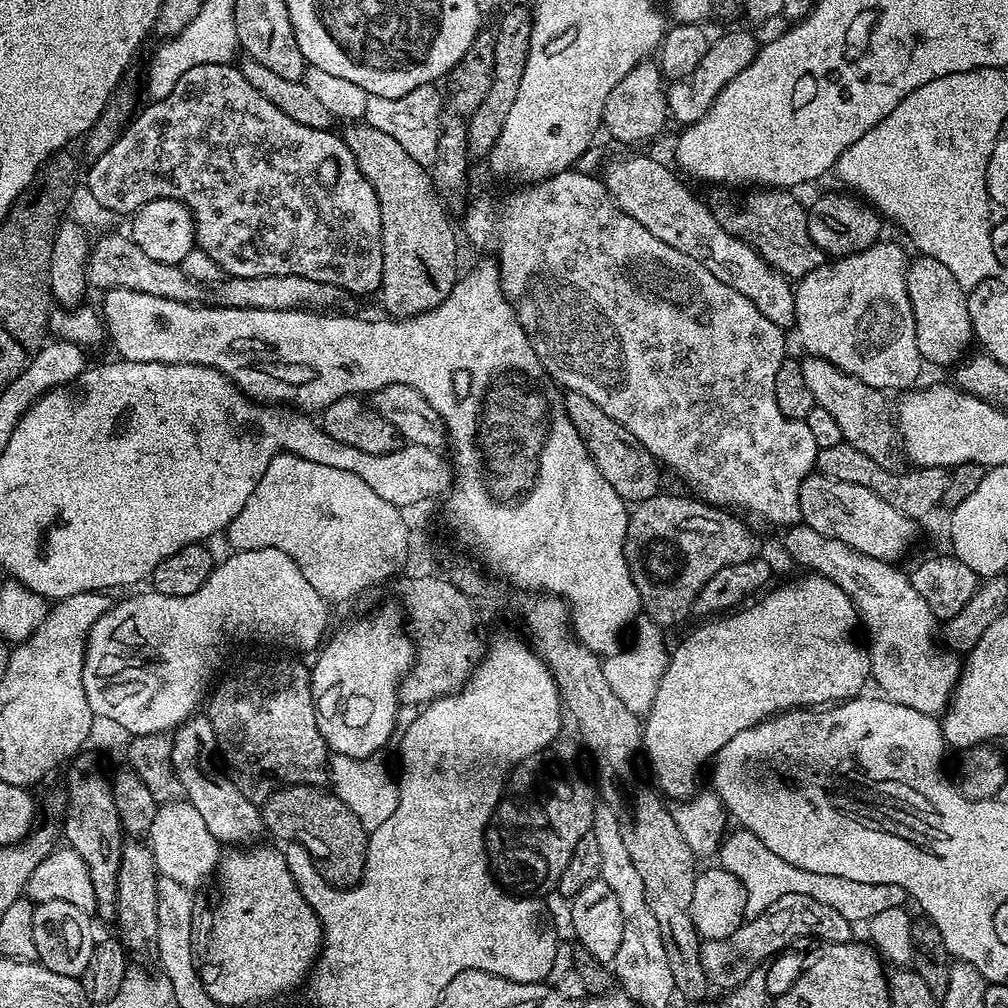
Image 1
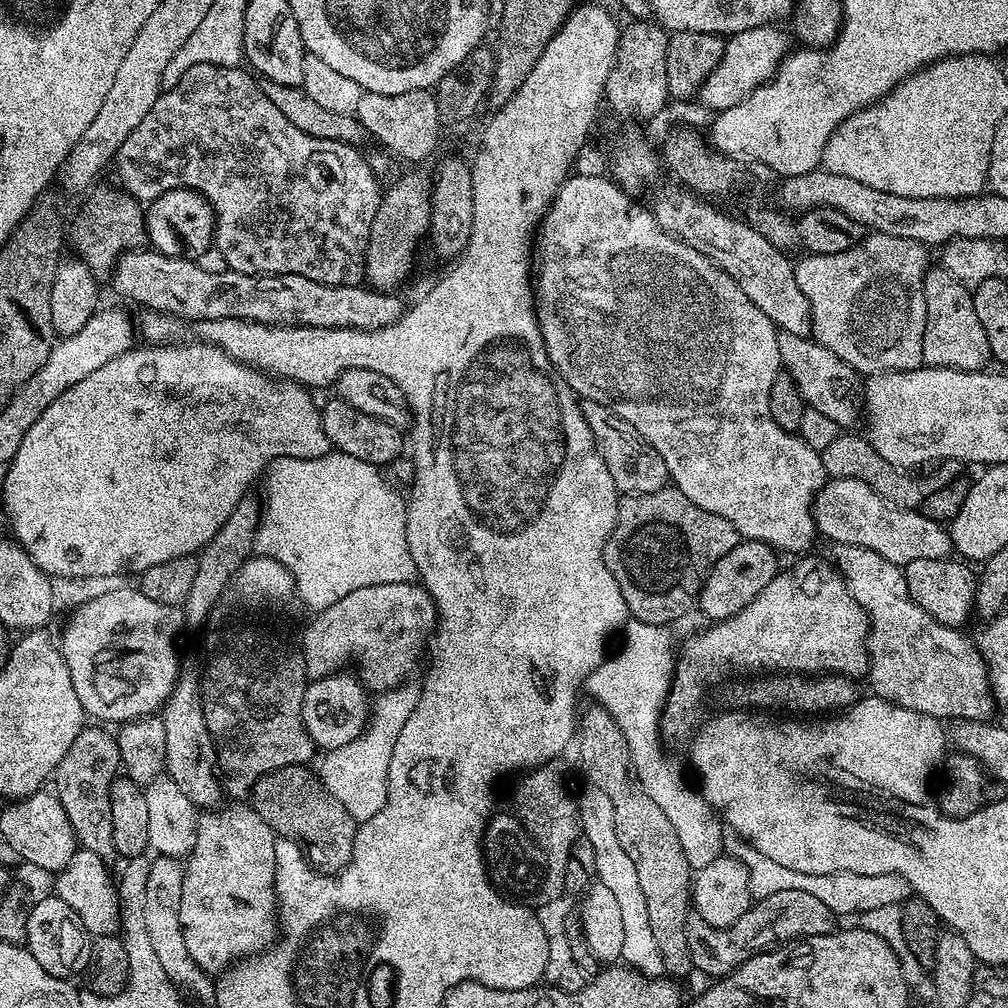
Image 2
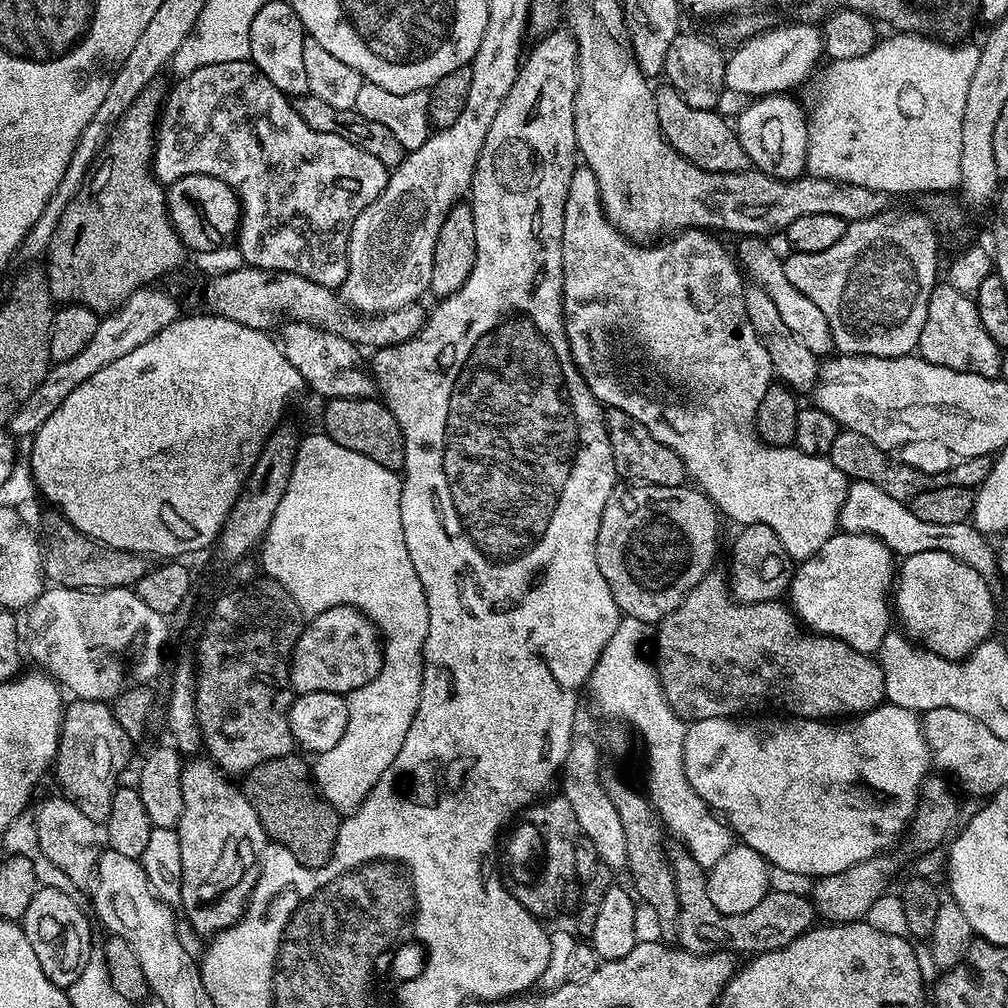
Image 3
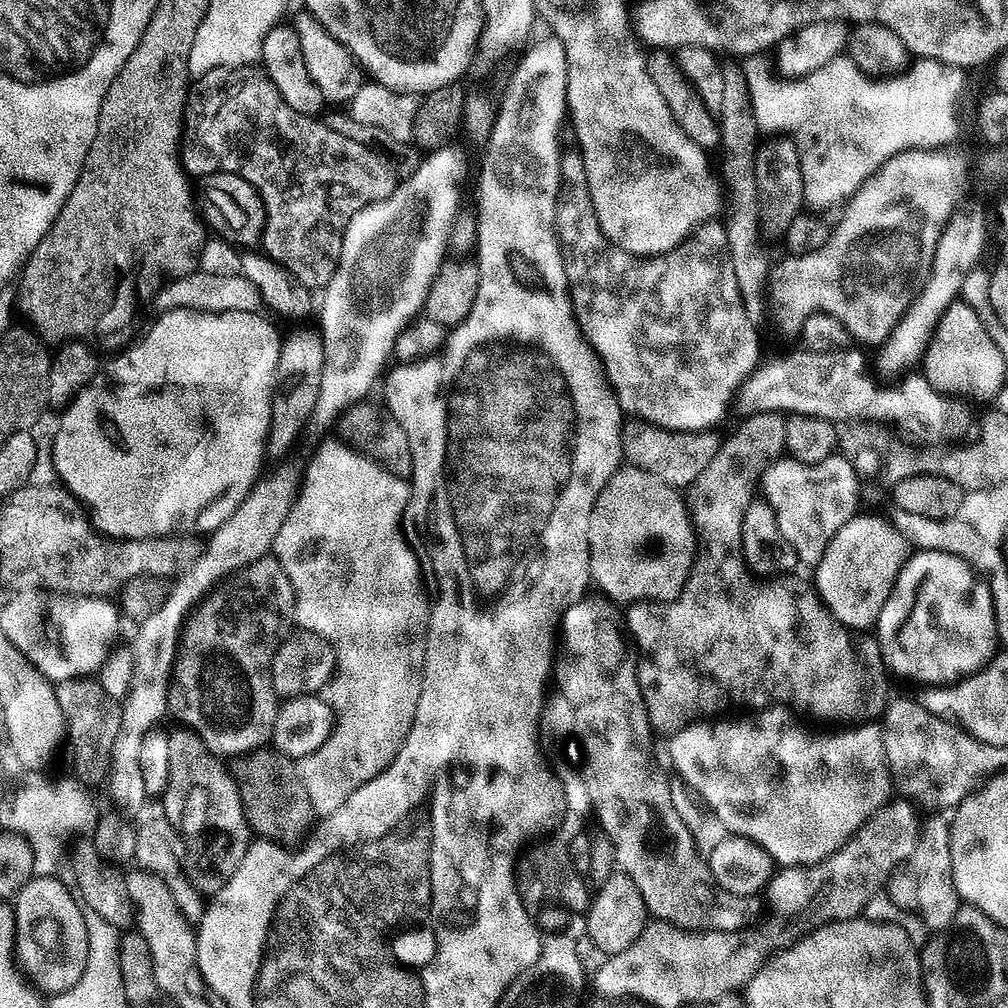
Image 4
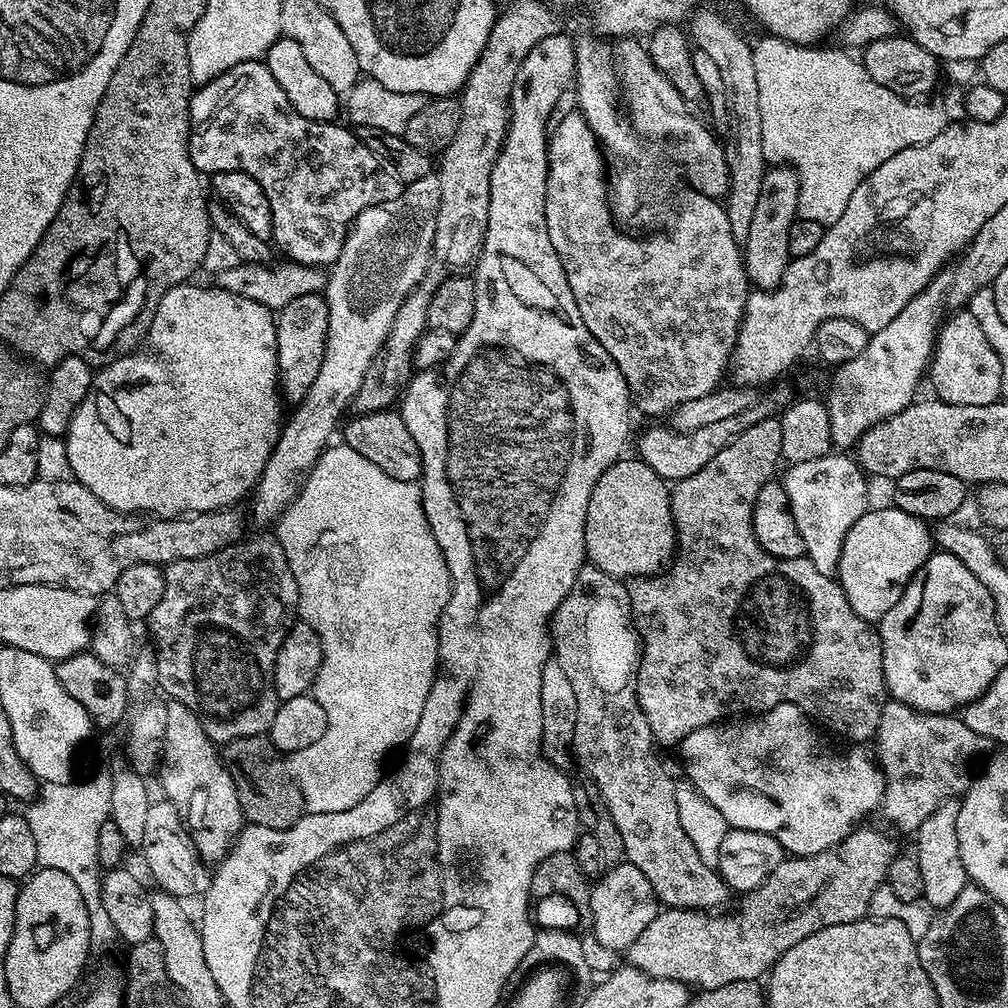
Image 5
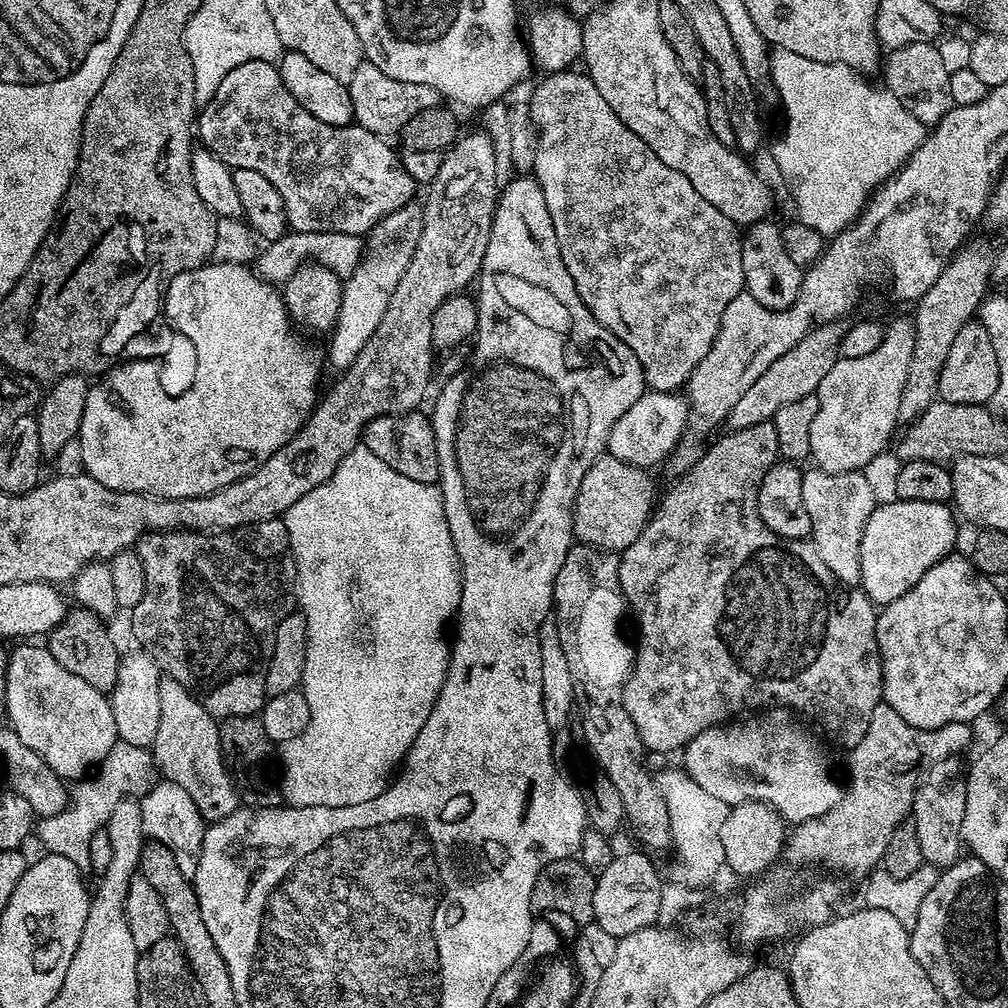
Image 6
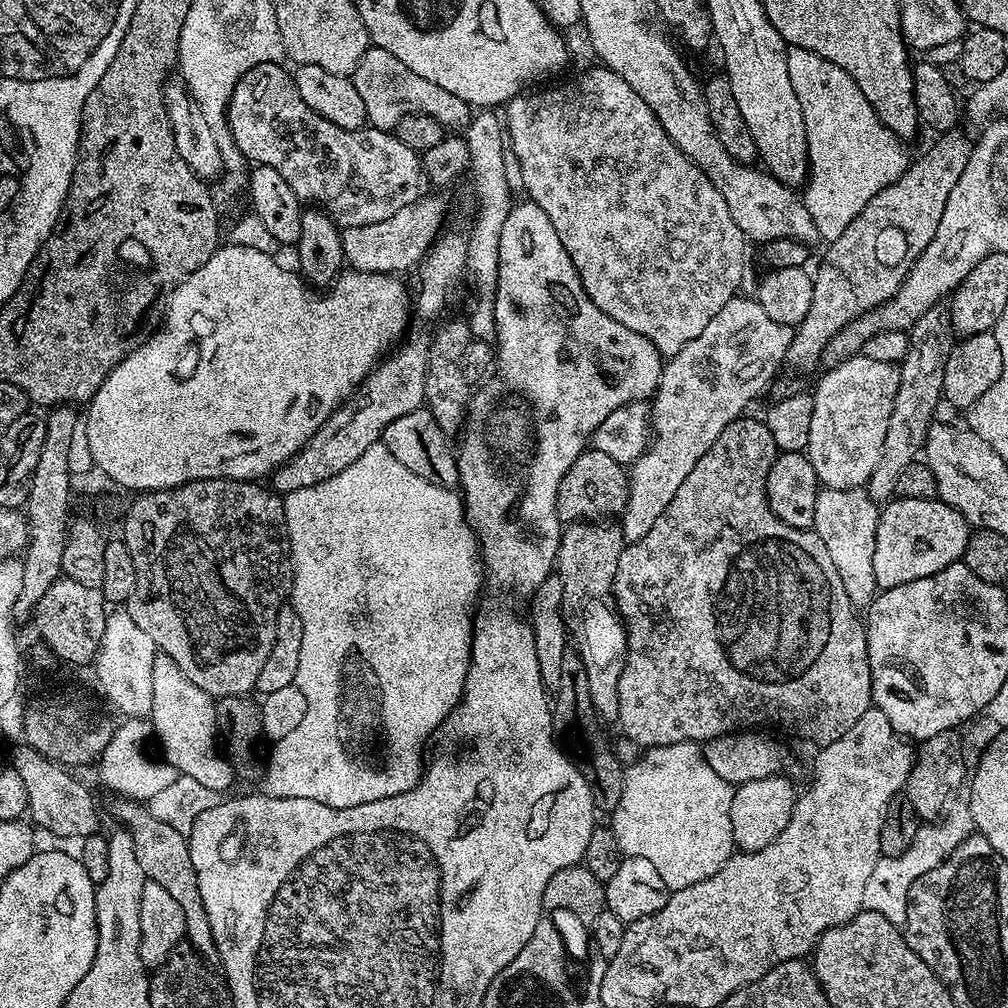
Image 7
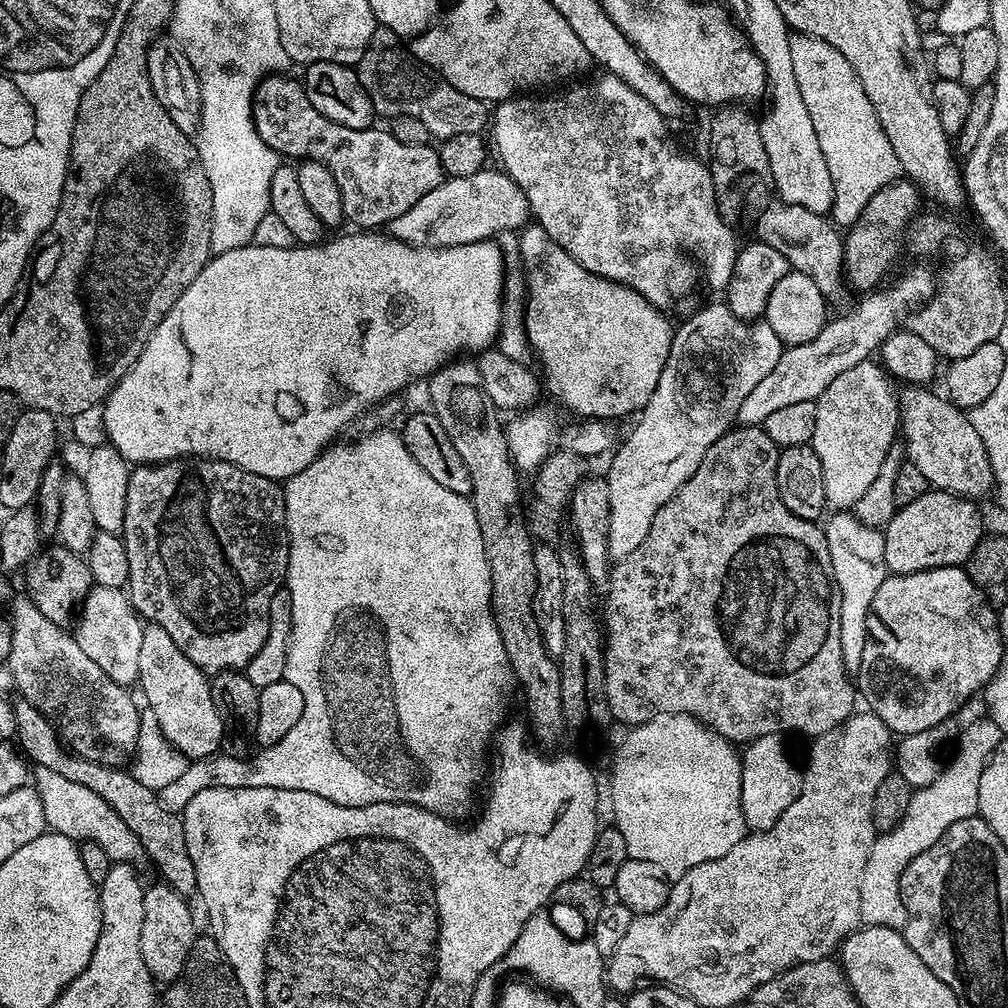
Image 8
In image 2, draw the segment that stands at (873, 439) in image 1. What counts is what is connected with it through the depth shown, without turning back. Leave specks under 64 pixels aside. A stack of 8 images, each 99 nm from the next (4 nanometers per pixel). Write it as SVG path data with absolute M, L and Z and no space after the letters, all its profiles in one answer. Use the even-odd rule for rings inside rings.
M777 331L776 337L783 371L794 378L805 405L826 414L826 418L831 418L842 430L855 429L852 427L856 419L862 416L862 404L858 399L858 373L849 364L842 362L834 350L826 350L819 339L781 331Z

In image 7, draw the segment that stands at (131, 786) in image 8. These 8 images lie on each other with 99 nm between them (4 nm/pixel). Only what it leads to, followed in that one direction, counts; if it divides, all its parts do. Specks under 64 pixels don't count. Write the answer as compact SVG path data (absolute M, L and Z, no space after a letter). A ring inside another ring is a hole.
M127 798L115 799L112 808L113 816L121 827L125 828L134 841L134 854L141 865L145 879L164 887L169 895L182 908L182 916L186 921L185 939L202 960L209 965L217 965L219 956L217 944L210 930L210 920L206 908L202 906L202 894L198 891L198 878L194 874L194 864L190 861L190 852L185 833L175 830L172 826L161 822L150 814L147 805Z

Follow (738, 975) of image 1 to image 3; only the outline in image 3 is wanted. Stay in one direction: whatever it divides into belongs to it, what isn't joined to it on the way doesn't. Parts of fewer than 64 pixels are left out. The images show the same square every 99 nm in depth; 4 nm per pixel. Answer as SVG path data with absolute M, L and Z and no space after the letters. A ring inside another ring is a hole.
M686 850L671 857L672 873L676 879L676 889L678 890L678 918L674 925L674 933L678 939L679 947L685 952L694 952L698 956L707 956L713 952L748 952L747 954L759 954L762 952L773 952L790 942L794 942L803 932L813 927L818 913L807 895L795 892L786 894L785 892L769 891L767 896L754 906L746 914L737 916L727 916L722 914L710 902L708 893L708 878L705 869L694 862L694 858Z

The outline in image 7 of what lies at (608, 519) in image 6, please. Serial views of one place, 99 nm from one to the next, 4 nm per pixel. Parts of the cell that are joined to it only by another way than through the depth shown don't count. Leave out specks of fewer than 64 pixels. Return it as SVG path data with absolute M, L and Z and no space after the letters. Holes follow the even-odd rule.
M589 447L581 456L574 458L570 470L558 486L556 513L565 525L577 522L604 522L623 513L628 501L628 472L625 465L614 462L602 450Z

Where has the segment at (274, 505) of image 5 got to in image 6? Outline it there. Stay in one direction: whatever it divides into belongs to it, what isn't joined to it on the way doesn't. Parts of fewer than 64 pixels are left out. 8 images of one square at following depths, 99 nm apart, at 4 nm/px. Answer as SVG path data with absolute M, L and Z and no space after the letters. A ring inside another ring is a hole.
M413 202L394 210L394 214L382 218L372 227L358 266L344 280L342 306L338 310L336 326L330 333L332 341L328 344L328 356L326 352L327 363L329 360L339 370L348 369L354 358L358 358L370 334L378 330L378 322L382 322L382 314L386 314L386 306L390 302L390 294L394 294L394 286L398 286L406 266L410 266L410 258L414 258L423 225L424 209Z

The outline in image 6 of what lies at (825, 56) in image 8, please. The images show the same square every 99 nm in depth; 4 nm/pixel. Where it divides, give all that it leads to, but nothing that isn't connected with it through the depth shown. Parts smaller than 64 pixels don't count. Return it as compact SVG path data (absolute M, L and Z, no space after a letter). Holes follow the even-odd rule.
M772 48L768 58L768 76L770 81L772 80L773 86L776 87L776 96L780 99L781 106L784 107L784 133L772 144L772 160L776 163L781 178L788 183L788 192L792 195L793 206L796 207L795 219L802 221L806 226L812 227L813 230L818 230L818 234L822 234L825 238L836 236L843 232L863 212L869 196L880 187L881 183L890 179L898 169L903 168L908 163L908 159L912 157L914 150L918 150L920 143L924 141L926 125L918 122L918 118L914 118L914 114L910 114L910 110L906 110L906 106L902 106L902 102L898 102L898 98L894 98L894 94L887 88L883 86L875 88L868 81L871 79L865 73L856 72L845 64L814 62L814 58L802 58L802 54L794 54L794 50Z

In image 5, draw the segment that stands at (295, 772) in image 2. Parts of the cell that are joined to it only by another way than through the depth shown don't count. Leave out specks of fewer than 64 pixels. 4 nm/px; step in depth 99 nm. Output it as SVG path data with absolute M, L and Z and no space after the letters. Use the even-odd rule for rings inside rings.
M267 735L234 738L230 743L223 745L222 759L228 765L229 772L241 781L244 779L252 787L238 787L240 809L247 823L282 830L294 826L294 822L298 822L301 816L305 815L302 790L296 785L289 761L276 751Z

